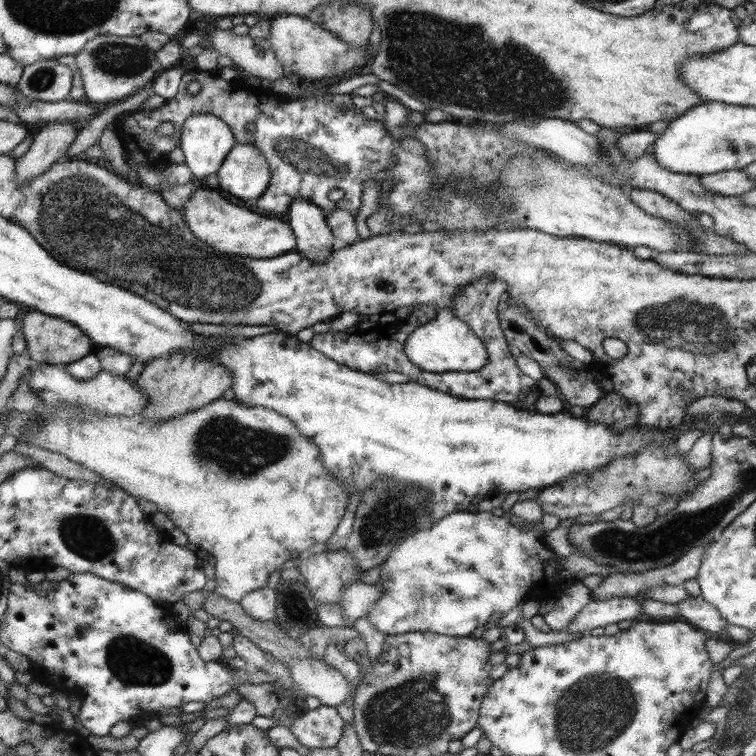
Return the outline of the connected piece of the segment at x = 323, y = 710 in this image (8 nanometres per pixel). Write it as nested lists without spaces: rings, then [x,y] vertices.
[[[317,706],[299,718],[293,716],[283,722],[295,740],[305,748],[335,748],[345,724],[339,718],[337,708],[329,706]]]

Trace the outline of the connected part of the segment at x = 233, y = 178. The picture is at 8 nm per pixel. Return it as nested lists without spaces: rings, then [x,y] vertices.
[[[235,144],[217,170],[219,190],[231,198],[259,198],[269,188],[271,170],[263,152],[249,144]]]

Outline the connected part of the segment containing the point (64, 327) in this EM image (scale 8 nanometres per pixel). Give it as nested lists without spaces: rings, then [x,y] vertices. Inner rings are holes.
[[[35,310],[23,318],[19,330],[23,332],[23,338],[27,342],[29,358],[37,364],[67,366],[67,364],[81,360],[85,354],[89,356],[89,350],[91,350],[91,344],[89,344],[91,338],[85,332],[81,332],[77,326],[73,326],[61,318],[53,318],[53,316],[35,312]]]

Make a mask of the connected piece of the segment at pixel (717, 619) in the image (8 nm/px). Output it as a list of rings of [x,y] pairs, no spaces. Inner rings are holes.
[[[701,596],[687,598],[675,606],[679,608],[679,620],[703,630],[707,636],[725,634],[725,628],[729,626],[729,622],[723,620],[723,616],[717,612],[717,608],[713,608]]]

